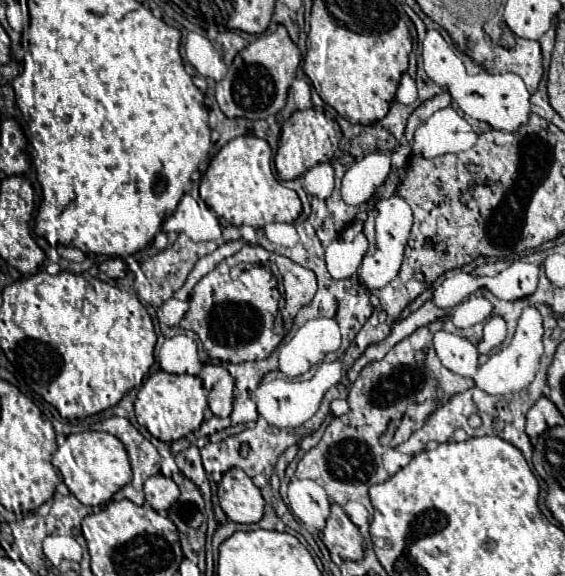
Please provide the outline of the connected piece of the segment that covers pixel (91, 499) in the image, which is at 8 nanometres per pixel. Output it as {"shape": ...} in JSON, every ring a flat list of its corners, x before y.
{"shape":[[86,431,78,435,68,435,64,445,56,449,52,463,60,469,66,487,82,505,104,505,132,479,128,453,124,445,110,433]]}

